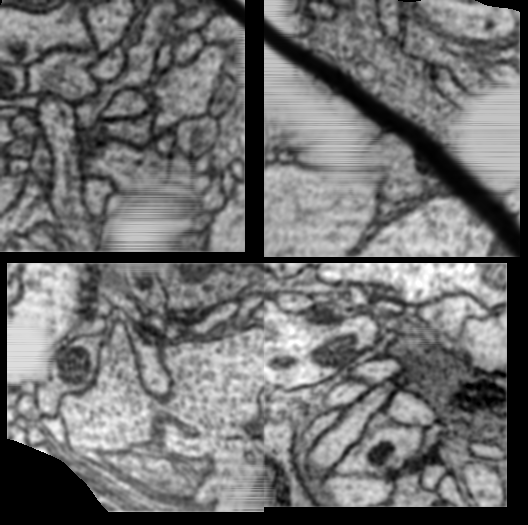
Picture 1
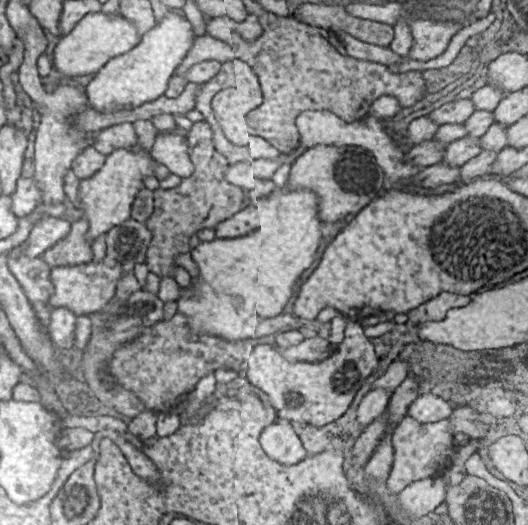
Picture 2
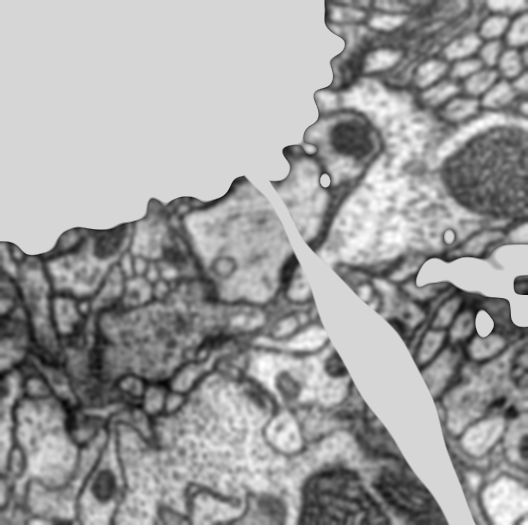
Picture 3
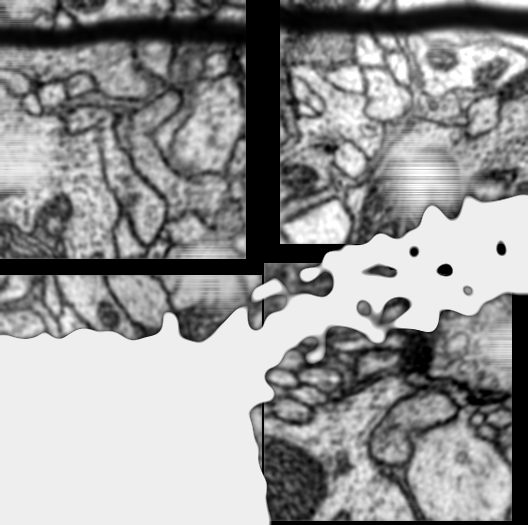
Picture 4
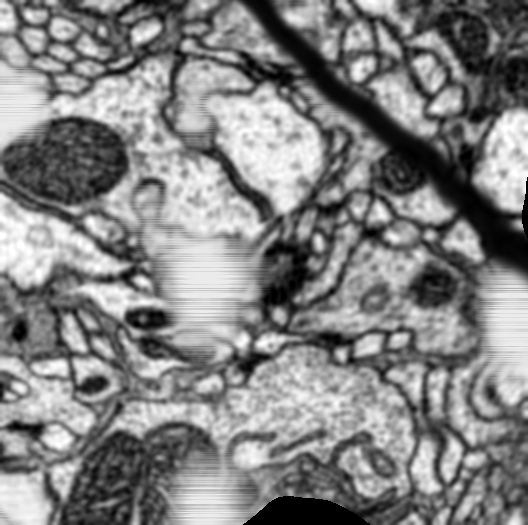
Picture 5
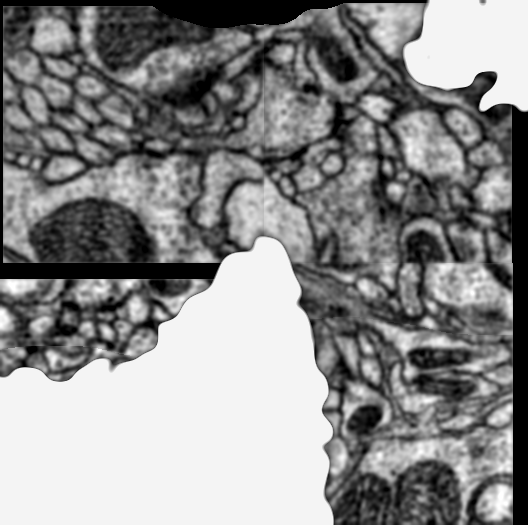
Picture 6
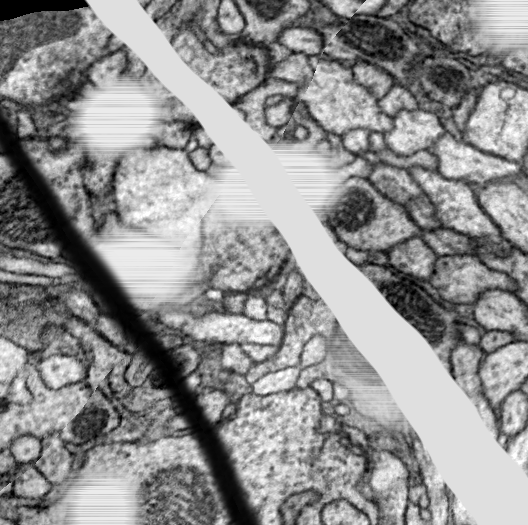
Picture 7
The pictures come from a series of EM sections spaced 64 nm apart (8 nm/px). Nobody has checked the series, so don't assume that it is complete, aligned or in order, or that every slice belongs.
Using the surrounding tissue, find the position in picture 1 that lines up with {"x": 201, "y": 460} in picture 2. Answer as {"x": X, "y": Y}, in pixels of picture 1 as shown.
{"x": 200, "y": 371}

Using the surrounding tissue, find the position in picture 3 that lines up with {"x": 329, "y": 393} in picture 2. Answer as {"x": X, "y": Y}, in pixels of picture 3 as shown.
{"x": 325, "y": 379}

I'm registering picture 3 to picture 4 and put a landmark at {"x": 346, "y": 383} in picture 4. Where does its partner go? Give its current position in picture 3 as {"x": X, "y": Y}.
{"x": 415, "y": 76}

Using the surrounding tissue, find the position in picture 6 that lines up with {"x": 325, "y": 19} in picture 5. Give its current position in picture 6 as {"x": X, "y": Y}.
{"x": 351, "y": 65}

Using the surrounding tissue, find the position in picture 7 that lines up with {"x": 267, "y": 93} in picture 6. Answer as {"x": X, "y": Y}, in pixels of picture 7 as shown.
{"x": 194, "y": 44}

